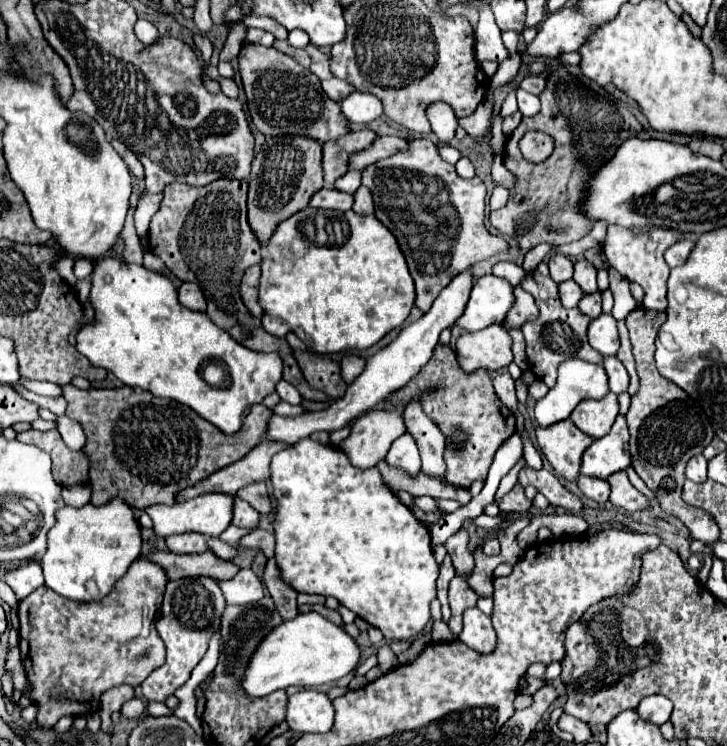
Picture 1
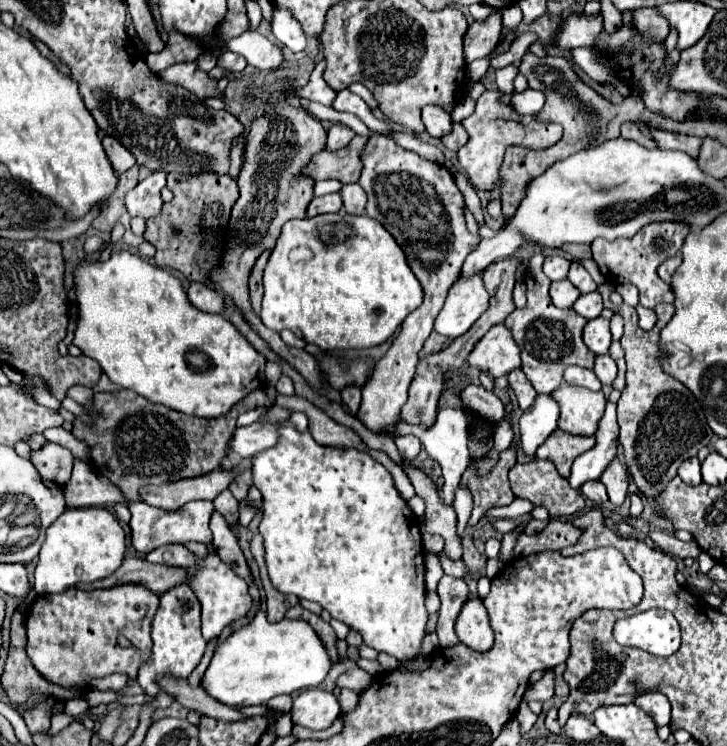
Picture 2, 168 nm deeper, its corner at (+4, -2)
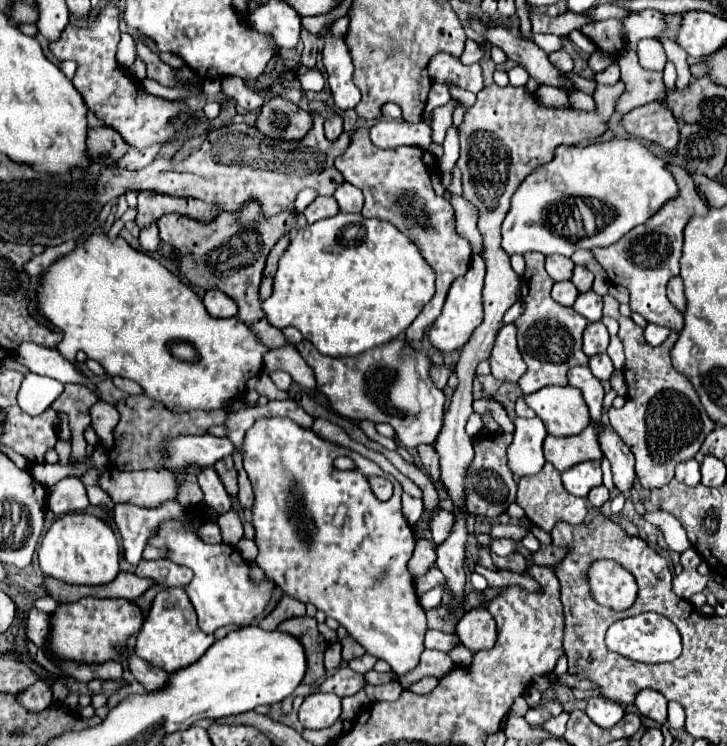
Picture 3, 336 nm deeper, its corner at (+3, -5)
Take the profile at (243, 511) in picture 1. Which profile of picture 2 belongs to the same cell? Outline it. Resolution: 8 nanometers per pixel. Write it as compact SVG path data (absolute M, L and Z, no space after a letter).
M229 490L221 492L221 496L217 496L217 500L213 500L215 510L227 520L227 524L233 528L239 524L239 502L233 498L233 494Z

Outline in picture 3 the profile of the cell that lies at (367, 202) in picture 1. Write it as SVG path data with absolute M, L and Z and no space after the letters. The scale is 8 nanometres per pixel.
M342 183L336 191L334 191L334 199L340 205L340 211L344 213L360 213L364 199L362 199L362 191L358 191L354 185L350 183Z

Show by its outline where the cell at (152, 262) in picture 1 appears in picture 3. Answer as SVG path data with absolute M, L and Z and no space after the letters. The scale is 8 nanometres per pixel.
M156 221L152 225L148 225L146 229L140 229L140 245L148 251L148 253L154 253L160 245L160 237L158 237L158 225Z

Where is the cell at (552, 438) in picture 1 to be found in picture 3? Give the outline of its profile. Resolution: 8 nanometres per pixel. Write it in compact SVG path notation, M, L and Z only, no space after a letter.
M588 425L580 435L574 437L554 437L544 439L544 457L560 473L590 459L602 459L598 437L592 425Z

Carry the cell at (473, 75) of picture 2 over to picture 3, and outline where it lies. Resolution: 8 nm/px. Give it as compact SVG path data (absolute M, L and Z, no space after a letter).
M434 82L425 105L425 111L430 116L430 124L432 122L432 109L445 105L450 99L451 96L447 84Z

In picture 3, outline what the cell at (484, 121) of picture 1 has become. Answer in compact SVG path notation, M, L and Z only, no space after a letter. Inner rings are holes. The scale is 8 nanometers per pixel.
M622 83L616 85L596 85L594 89L594 111L580 111L580 109L554 109L544 107L538 99L526 91L526 87L498 87L490 85L484 87L476 95L476 103L466 111L462 125L458 127L460 137L460 159L458 167L462 171L462 197L470 201L478 209L478 231L484 239L484 261L486 261L486 283L484 283L484 321L470 337L470 343L462 349L460 361L456 365L456 375L460 379L458 389L454 391L452 403L444 417L444 427L436 439L442 479L448 487L452 503L456 507L456 523L452 535L436 549L436 565L444 573L446 589L450 591L448 611L454 613L464 603L464 545L468 539L468 529L464 521L464 499L462 499L462 479L466 475L466 467L474 455L470 437L464 431L464 425L472 413L472 379L476 375L476 365L482 359L490 357L494 339L498 329L502 329L504 313L520 299L520 277L510 267L510 257L500 245L500 225L510 207L510 195L514 195L518 181L528 175L534 167L548 163L552 159L554 147L558 143L570 145L588 145L600 139L608 131L608 119L614 113L614 103L622 93ZM556 115L556 117L552 117ZM466 181L466 183L464 183Z

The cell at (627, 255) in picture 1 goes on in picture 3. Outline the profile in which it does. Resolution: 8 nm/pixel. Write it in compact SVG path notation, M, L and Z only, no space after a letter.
M670 163L668 169L676 183L678 183L678 195L670 201L666 201L646 223L634 227L630 233L626 233L620 241L616 241L610 247L594 247L594 257L606 271L610 283L624 285L630 291L630 309L640 313L648 323L656 323L674 331L682 331L684 319L674 311L666 297L666 285L672 277L678 275L678 261L680 261L680 251L682 251L682 231L684 223L692 215L706 215L708 205L702 197L698 197L696 185L692 175L680 167Z

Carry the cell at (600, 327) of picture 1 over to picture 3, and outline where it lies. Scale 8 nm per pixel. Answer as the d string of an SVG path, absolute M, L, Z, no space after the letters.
M602 321L590 323L584 331L584 353L588 357L592 357L596 353L604 353L608 347L608 339L610 339L610 335Z

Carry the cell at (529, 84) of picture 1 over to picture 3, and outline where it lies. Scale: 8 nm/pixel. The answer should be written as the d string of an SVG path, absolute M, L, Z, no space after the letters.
M516 65L516 67L512 67L510 71L508 71L508 77L510 77L510 85L514 85L514 87L520 87L520 85L526 85L526 81L528 81L528 71L524 69L524 67L520 67L520 65Z

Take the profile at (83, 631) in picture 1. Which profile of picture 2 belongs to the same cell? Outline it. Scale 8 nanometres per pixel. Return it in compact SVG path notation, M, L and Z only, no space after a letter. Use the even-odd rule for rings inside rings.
M119 584L113 588L99 590L77 590L71 588L61 596L37 596L37 600L25 612L27 628L27 656L33 662L35 670L49 682L63 688L87 690L91 680L105 678L109 674L121 672L127 678L135 680L139 668L145 660L151 660L151 622L159 606L159 596L143 584ZM119 638L125 638L129 646L121 646Z

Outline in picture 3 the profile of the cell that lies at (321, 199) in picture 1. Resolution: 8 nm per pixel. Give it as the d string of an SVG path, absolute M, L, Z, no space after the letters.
M316 197L304 211L304 217L308 223L316 223L320 219L328 219L334 217L336 213L340 213L338 203L334 197Z

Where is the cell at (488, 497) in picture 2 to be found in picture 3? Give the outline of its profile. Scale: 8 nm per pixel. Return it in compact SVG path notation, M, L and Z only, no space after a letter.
M484 433L474 443L474 459L466 473L466 511L472 515L484 515L484 517L498 517L506 511L510 503L516 501L516 481L510 475L508 463L506 463L506 447L510 443L512 435L504 433Z

